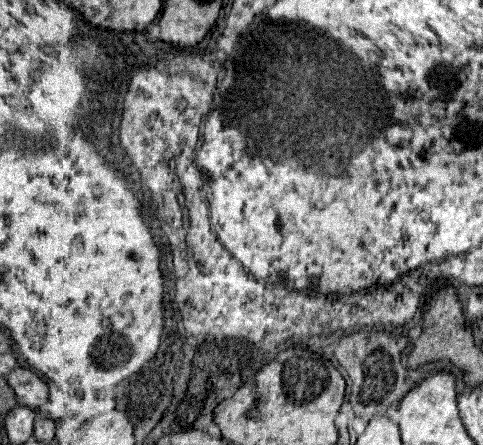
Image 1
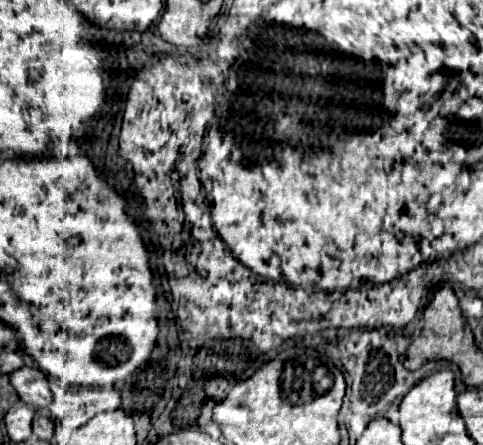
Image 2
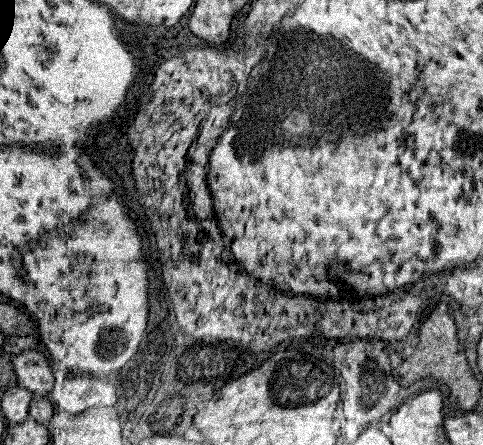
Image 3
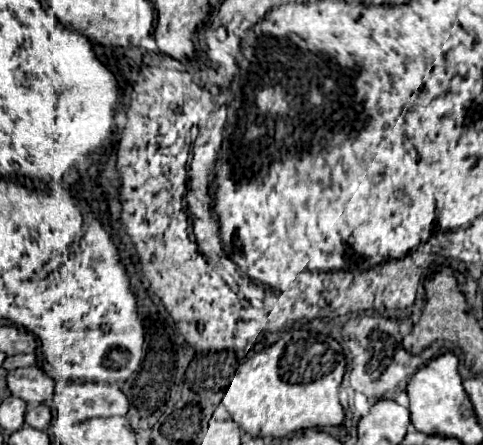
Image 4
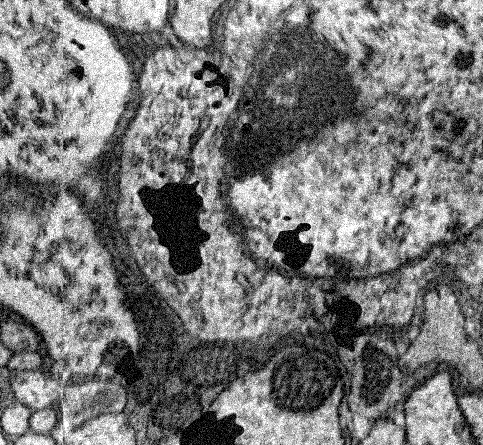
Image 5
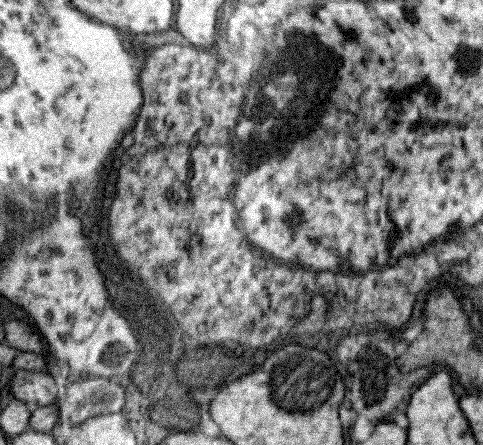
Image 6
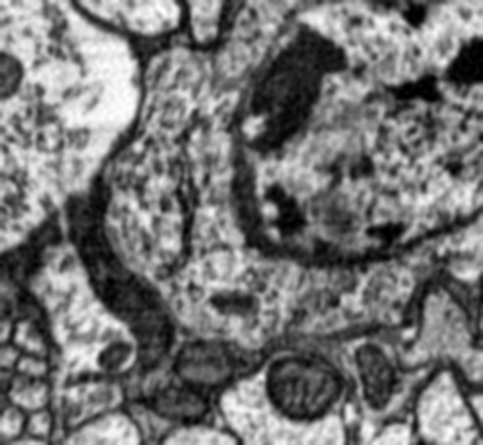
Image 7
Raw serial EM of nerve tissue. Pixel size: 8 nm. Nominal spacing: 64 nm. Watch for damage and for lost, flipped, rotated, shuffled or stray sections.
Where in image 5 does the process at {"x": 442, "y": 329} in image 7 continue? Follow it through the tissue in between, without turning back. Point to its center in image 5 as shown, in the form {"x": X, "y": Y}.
{"x": 444, "y": 338}

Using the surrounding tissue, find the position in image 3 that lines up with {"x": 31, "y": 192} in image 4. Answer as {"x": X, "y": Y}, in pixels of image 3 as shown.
{"x": 42, "y": 166}

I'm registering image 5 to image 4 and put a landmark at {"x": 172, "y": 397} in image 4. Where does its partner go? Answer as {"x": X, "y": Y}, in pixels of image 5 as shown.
{"x": 170, "y": 385}

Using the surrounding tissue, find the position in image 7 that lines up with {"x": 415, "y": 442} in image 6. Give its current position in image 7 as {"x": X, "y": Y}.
{"x": 422, "y": 439}

